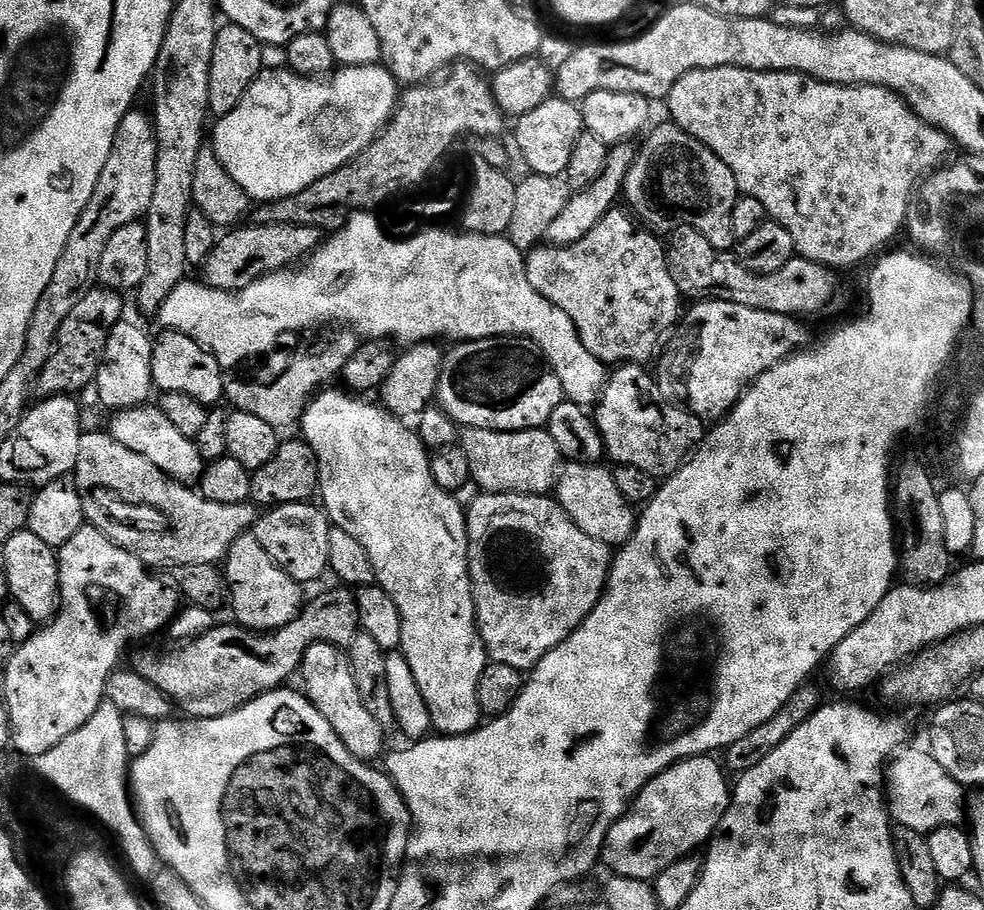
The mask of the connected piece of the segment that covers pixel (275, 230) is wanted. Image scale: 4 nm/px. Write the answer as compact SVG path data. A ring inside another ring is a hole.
M249 223L248 228L244 227L233 227L217 239L214 250L210 250L210 258L206 258L202 266L203 283L223 292L237 292L253 284L255 280L269 276L272 272L291 269L297 262L311 256L322 243L322 233L314 226L293 224L262 226Z

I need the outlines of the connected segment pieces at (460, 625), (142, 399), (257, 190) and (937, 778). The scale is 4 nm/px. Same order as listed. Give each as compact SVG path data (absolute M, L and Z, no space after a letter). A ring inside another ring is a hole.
M321 390L316 393L304 409L304 415L298 421L298 428L301 428L302 439L311 446L314 454L320 463L320 486L318 489L318 500L322 505L322 511L328 517L331 527L346 530L350 538L362 542L370 562L374 566L376 583L390 598L394 598L394 606L398 606L398 614L402 614L402 642L399 651L410 662L410 671L414 674L414 682L418 682L418 690L422 690L422 698L426 698L426 710L430 710L432 727L442 736L465 736L480 727L482 713L478 706L478 678L482 678L482 670L489 664L488 652L480 638L480 631L476 629L476 608L472 598L472 580L468 577L468 518L465 509L460 508L453 493L442 490L438 482L432 477L432 461L429 449L424 447L419 436L411 427L408 428L403 419L393 416L387 408L379 403L367 404L367 399L357 398L347 391L328 392L332 390Z
M121 320L108 332L103 362L94 381L94 389L101 404L112 412L124 411L127 408L145 405L154 392L152 382L153 341L138 326Z
M380 64L341 67L321 80L300 76L284 66L270 68L261 71L250 90L246 90L242 102L238 102L230 114L219 117L215 121L216 129L210 132L210 146L216 151L218 162L222 162L226 174L230 174L230 178L234 178L234 182L238 182L238 186L242 186L256 202L281 200L290 194L298 194L306 190L306 186L318 182L318 178L334 174L334 170L362 154L362 150L369 148L388 127L402 91L387 67Z
M905 747L892 757L886 769L886 799L891 819L901 828L918 830L925 834L939 828L955 828L963 825L966 820L965 789L958 782L954 782L954 778L950 778L950 774L946 774L946 770L938 766L938 762L934 762L931 751L921 748Z

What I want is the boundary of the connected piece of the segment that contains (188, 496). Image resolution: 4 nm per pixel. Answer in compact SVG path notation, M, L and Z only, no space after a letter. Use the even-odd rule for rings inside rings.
M85 431L81 435L74 479L85 521L102 530L110 542L134 554L145 566L223 561L232 543L251 529L258 515L257 505L252 502L238 506L210 502L189 485L170 479L142 454L126 450L107 431Z

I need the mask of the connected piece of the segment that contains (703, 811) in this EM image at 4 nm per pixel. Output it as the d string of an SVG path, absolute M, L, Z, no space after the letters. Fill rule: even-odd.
M711 755L680 760L655 776L609 830L602 853L603 863L608 863L607 871L651 882L670 862L695 853L699 844L707 845L728 811L730 780L728 784L727 778L721 761Z

